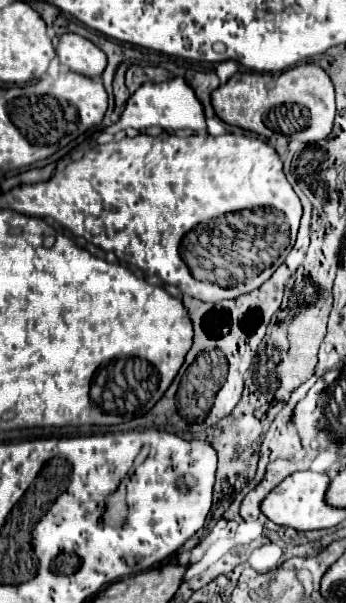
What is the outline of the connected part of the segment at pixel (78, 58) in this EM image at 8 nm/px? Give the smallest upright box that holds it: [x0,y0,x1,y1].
[55,33,107,77]

